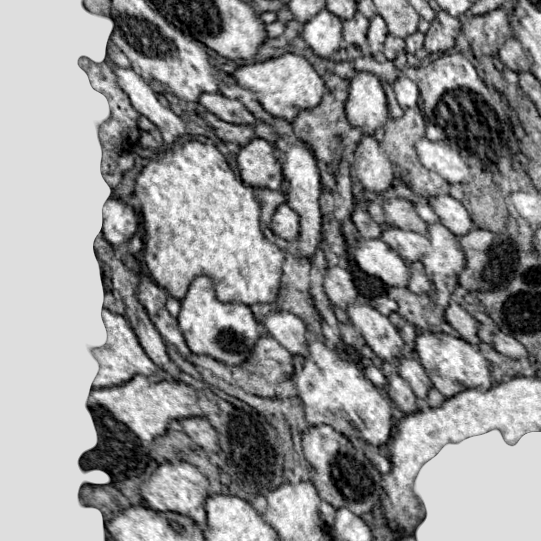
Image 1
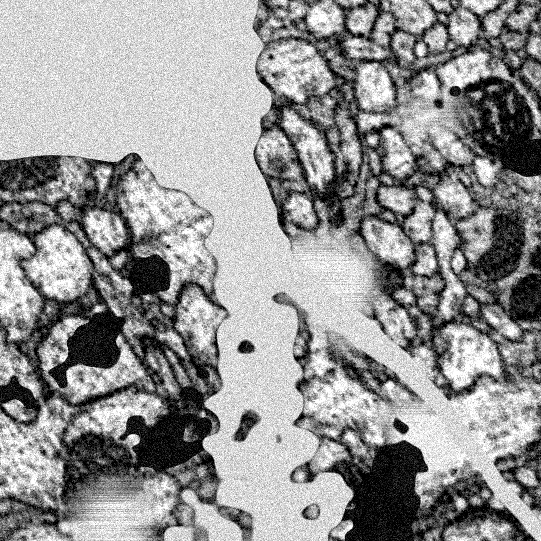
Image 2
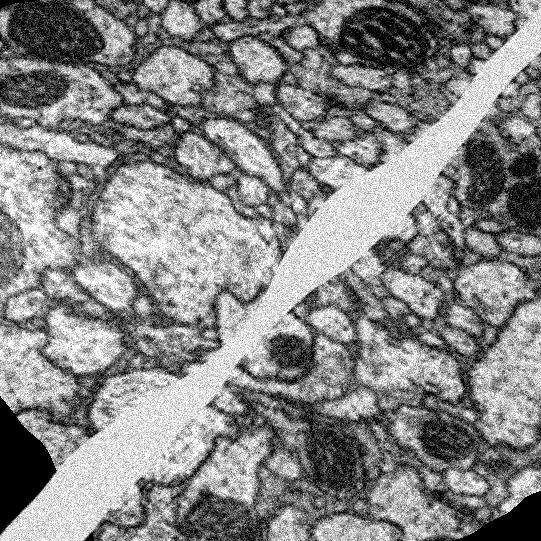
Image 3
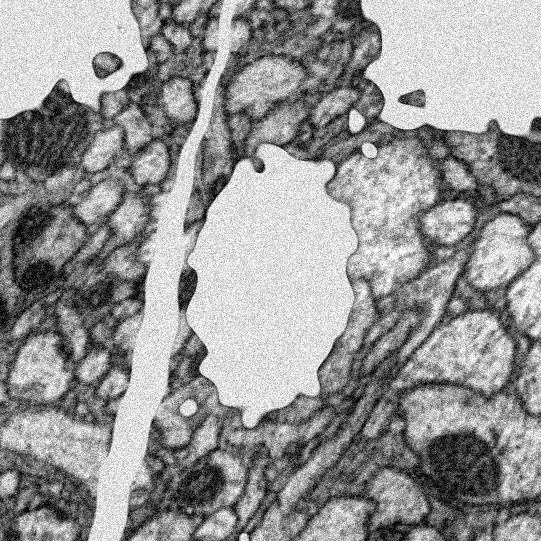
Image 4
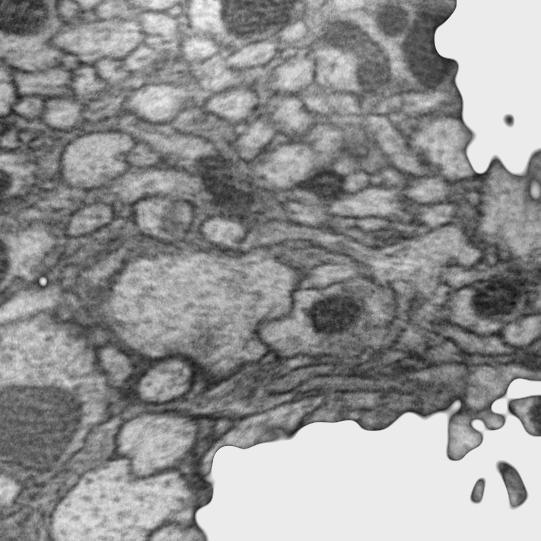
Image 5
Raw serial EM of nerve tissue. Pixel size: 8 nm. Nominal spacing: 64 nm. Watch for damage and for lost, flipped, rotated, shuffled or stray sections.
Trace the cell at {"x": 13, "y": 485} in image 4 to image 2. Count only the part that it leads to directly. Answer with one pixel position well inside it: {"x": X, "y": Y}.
{"x": 525, "y": 476}

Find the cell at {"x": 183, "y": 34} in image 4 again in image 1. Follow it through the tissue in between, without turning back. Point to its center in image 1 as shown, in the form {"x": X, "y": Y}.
{"x": 356, "y": 31}

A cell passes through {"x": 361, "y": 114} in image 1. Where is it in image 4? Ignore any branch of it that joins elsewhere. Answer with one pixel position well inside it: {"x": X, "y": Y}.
{"x": 178, "y": 105}

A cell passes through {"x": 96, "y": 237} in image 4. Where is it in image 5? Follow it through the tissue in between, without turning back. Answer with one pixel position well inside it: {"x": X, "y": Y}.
{"x": 338, "y": 102}

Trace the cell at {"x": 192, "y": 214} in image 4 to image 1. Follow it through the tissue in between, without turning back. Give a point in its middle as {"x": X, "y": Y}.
{"x": 400, "y": 212}

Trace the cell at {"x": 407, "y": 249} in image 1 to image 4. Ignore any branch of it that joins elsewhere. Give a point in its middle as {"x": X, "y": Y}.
{"x": 131, "y": 218}

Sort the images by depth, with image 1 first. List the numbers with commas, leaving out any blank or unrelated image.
1, 3, 2, 5, 4

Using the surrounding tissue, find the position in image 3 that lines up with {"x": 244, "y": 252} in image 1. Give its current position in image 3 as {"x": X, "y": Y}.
{"x": 240, "y": 242}

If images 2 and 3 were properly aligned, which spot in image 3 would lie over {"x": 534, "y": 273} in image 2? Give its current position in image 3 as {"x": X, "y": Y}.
{"x": 521, "y": 182}

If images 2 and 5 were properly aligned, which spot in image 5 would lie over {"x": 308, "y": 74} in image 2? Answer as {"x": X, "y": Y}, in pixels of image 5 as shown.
{"x": 106, "y": 150}

